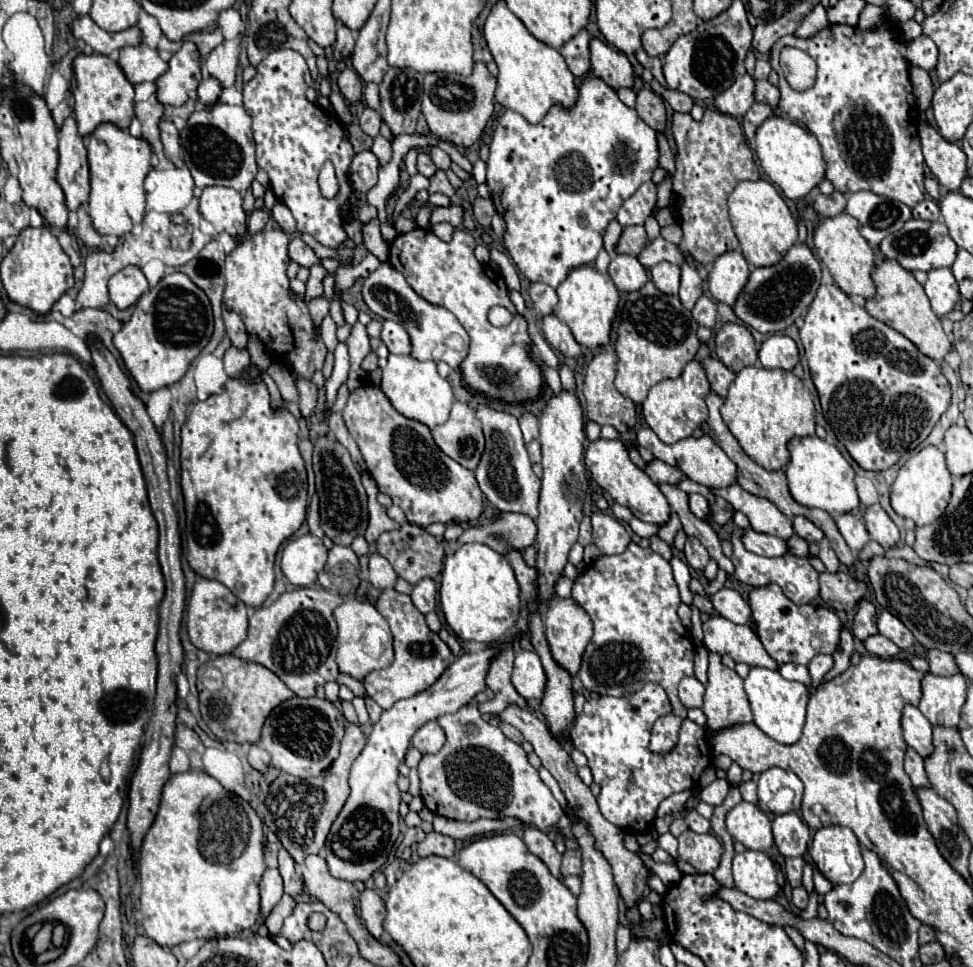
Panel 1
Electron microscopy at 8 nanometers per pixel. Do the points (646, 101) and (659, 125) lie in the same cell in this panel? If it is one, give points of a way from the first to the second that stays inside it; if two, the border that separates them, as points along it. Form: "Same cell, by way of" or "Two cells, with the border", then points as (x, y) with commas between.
Same cell, by way of (647, 116)

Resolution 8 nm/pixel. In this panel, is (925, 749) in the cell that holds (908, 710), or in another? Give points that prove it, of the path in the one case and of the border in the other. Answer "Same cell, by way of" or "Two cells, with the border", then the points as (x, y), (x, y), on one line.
Same cell, by way of (925, 728)

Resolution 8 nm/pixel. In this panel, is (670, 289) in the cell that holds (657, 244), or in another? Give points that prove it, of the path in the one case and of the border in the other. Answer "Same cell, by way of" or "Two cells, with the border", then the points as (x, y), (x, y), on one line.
Two cells, with the border (649, 271), (650, 268), (663, 261), (680, 266)

